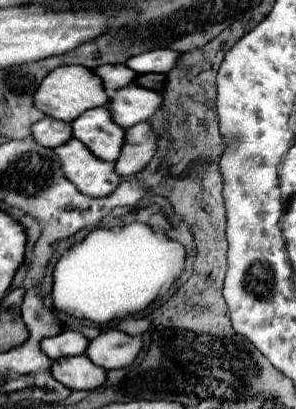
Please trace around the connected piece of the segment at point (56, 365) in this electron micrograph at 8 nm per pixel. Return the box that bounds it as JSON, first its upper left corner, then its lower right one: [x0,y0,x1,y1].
[51,354,105,390]

